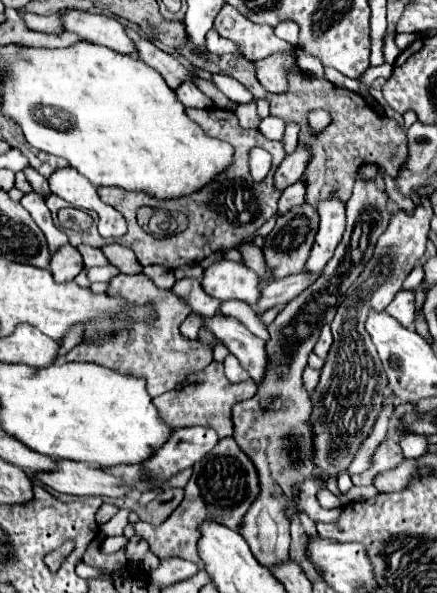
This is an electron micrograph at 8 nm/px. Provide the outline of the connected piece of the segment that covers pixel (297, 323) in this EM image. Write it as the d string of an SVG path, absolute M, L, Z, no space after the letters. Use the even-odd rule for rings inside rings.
M360 176L356 178L352 198L346 202L346 230L332 260L302 294L298 294L278 312L276 320L268 326L270 340L266 342L266 374L258 384L256 396L238 402L232 408L234 440L256 466L260 482L260 494L248 508L238 532L246 538L256 560L266 568L286 564L290 560L290 518L286 510L290 506L294 488L316 472L314 432L310 424L312 400L302 384L302 372L308 366L308 356L318 342L320 328L334 320L334 314L344 302L350 284L356 282L366 262L372 258L376 240L390 220L386 200L386 194L382 194L374 182L362 182ZM262 398L272 398L270 408L260 406Z

